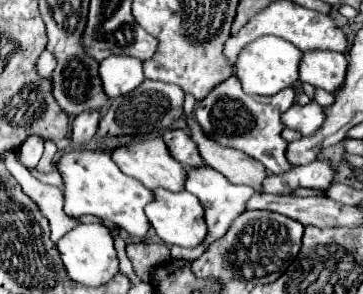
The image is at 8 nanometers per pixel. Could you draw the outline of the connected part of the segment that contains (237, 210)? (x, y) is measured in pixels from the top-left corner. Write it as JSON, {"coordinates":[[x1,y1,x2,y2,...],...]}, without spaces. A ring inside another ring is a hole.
{"coordinates":[[201,167,201,169,187,171,185,189,189,193,193,193,195,197,199,197,199,201,201,201,201,205,205,209,205,219,207,219,207,227,209,227,209,239,205,241,207,245,211,245,211,241,217,241,219,237,223,237,223,233,227,233,233,219,239,217,245,211,247,201,251,199,251,195,255,194,255,191,251,187,247,187,247,185,229,183,227,177,223,177,219,171,211,169,211,167]]}

